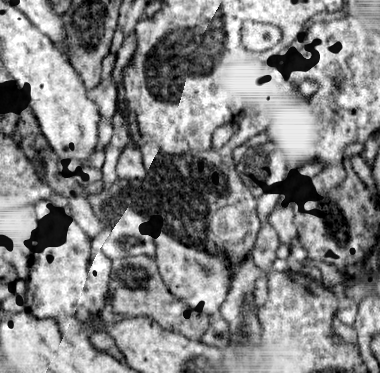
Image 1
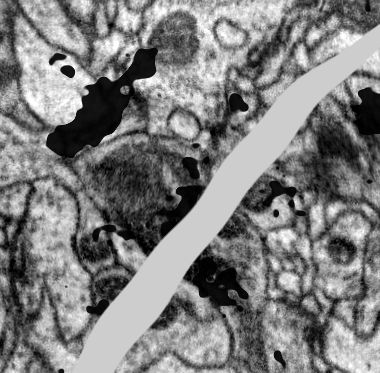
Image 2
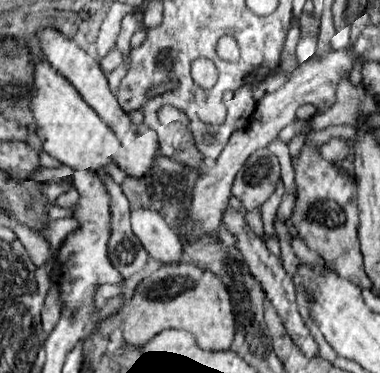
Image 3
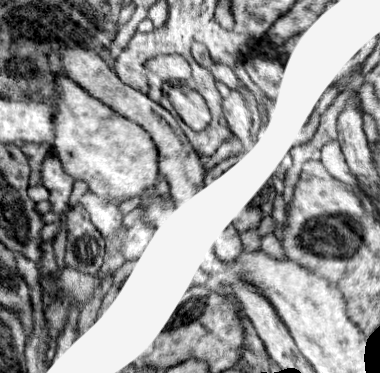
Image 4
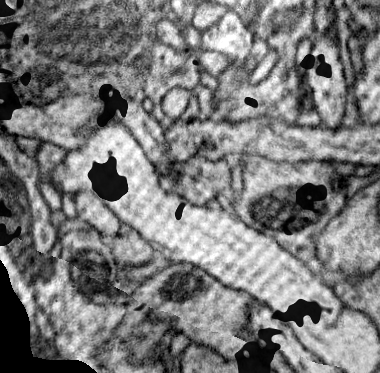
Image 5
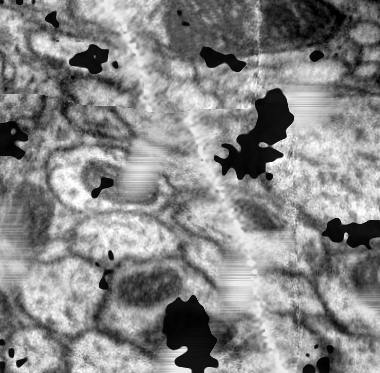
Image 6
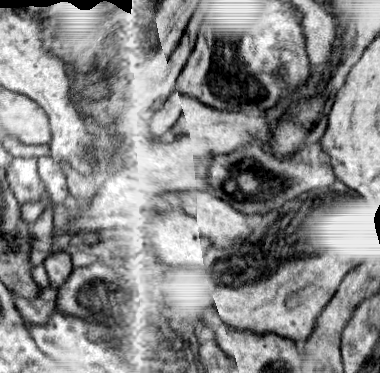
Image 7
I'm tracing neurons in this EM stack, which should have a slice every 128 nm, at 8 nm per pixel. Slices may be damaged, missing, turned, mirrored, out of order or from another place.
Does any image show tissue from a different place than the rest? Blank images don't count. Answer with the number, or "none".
6

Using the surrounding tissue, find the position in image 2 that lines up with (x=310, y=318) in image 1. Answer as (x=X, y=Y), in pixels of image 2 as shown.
(x=310, y=340)

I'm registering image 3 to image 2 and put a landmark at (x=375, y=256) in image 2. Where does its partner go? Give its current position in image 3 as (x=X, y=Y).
(x=372, y=221)

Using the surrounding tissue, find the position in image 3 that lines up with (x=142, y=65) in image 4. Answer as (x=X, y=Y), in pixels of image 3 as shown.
(x=135, y=81)

